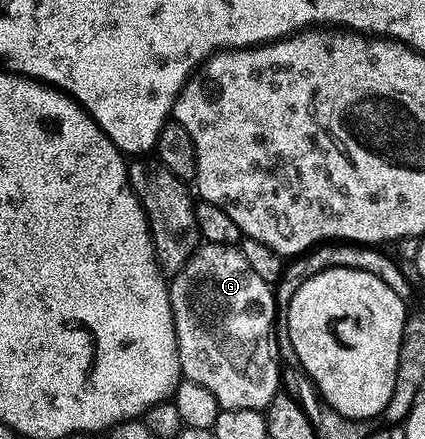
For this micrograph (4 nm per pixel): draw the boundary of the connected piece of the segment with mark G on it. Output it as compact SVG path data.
M203 243L183 270L170 278L169 288L182 376L209 387L220 409L266 410L281 389L281 361L275 358L277 346L273 340L277 306L272 286L250 269L245 255L236 246Z

